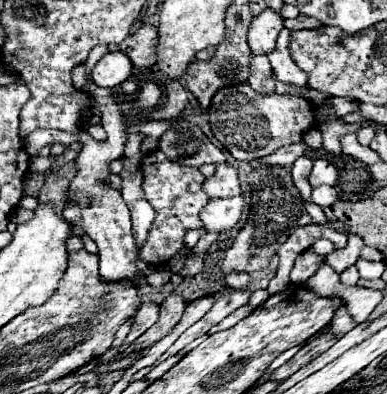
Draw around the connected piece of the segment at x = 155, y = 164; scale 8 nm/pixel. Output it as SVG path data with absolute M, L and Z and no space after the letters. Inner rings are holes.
M153 150L153 154L147 154L141 160L141 170L143 170L145 198L157 212L157 218L153 220L153 226L149 230L149 238L141 250L141 256L151 266L161 266L161 262L167 262L175 252L183 248L187 230L203 226L199 210L209 202L209 198L201 188L205 176L197 168L183 166L179 162L165 158L163 152L159 150Z

